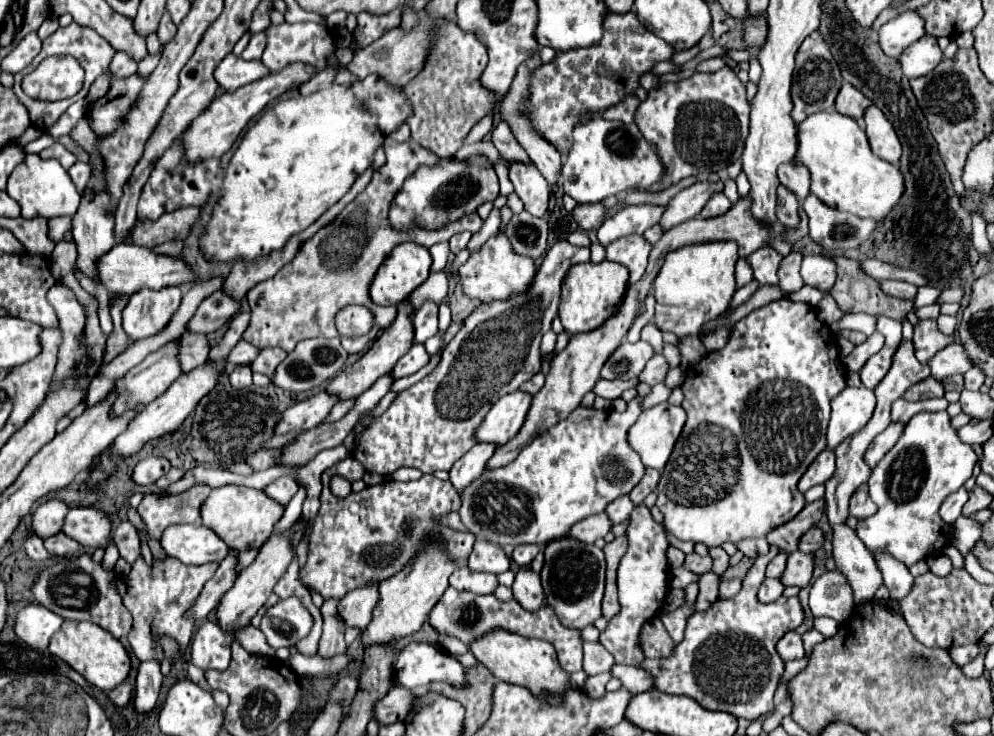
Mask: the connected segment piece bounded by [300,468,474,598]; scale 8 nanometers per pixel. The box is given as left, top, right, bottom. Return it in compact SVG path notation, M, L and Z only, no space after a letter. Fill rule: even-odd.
M332 468L322 474L322 506L310 534L308 562L300 570L300 580L308 588L312 586L324 598L342 598L346 592L350 592L350 588L358 588L370 580L382 582L402 570L418 552L418 546L434 532L440 534L454 560L464 566L468 554L472 552L474 536L454 532L434 522L436 516L456 510L460 504L460 496L454 492L450 480L444 482L432 474L424 474L414 482L388 480L384 484L366 486L362 492L350 492L346 498L338 498L330 490L330 478ZM406 518L414 520L416 530L412 536L402 534L402 524Z

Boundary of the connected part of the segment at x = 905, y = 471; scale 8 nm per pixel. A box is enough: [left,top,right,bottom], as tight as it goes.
[856,412,976,566]

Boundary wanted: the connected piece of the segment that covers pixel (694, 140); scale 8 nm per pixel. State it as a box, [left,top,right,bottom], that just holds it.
[634,66,748,194]

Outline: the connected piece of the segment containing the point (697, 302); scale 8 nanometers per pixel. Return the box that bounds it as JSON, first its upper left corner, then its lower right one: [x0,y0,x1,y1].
[654,242,738,336]

